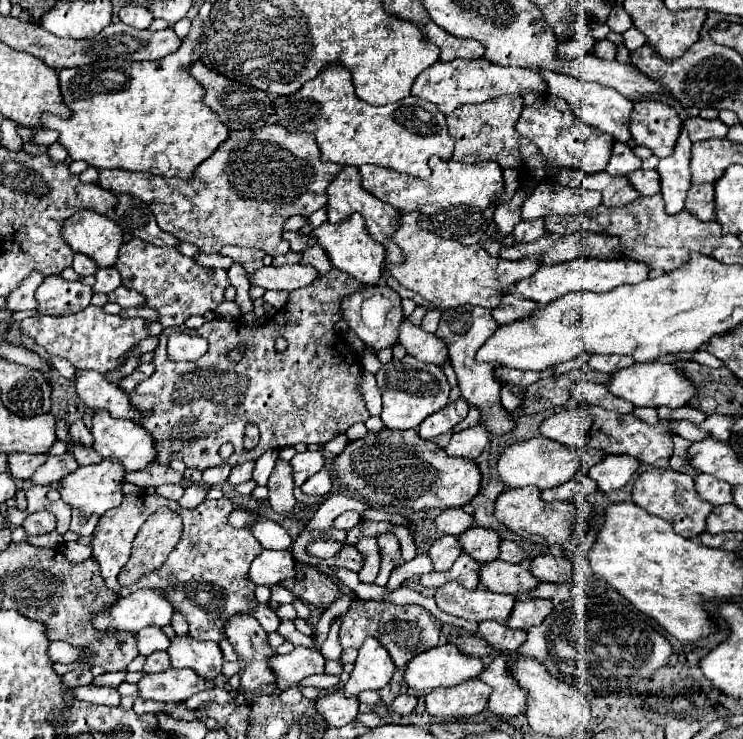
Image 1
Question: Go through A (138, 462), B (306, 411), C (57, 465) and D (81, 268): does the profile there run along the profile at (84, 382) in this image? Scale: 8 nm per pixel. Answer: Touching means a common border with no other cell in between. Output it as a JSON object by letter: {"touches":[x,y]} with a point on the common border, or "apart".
{"A":{"touches":[116,417]},"B":{"touches":[136,407]},"C":"apart","D":"apart"}

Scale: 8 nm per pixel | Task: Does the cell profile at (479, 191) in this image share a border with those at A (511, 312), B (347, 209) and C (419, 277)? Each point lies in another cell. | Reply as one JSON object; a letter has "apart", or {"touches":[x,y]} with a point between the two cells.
{"A":"apart","B":{"touches":[375,195]},"C":{"touches":[436,233]}}

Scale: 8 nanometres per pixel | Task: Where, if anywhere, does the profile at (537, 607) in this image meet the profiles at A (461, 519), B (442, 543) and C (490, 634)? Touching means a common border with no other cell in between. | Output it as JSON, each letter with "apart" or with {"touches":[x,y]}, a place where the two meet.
{"A":"apart","B":"apart","C":{"touches":[516,629]}}

